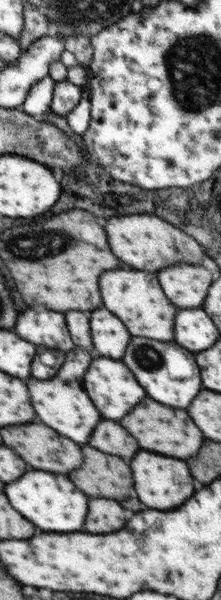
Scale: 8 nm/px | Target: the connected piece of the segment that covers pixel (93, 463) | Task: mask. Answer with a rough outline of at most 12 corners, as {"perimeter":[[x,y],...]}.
{"perimeter":[[82,448],[68,474],[88,496],[124,500],[132,482],[122,458]]}

